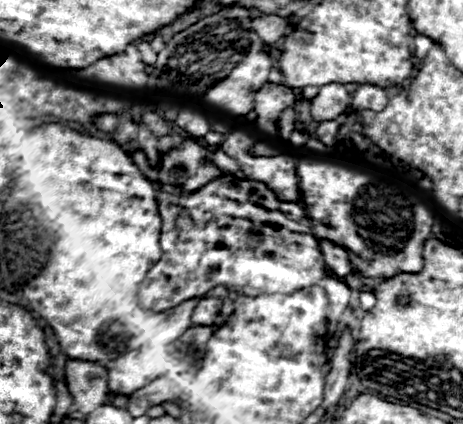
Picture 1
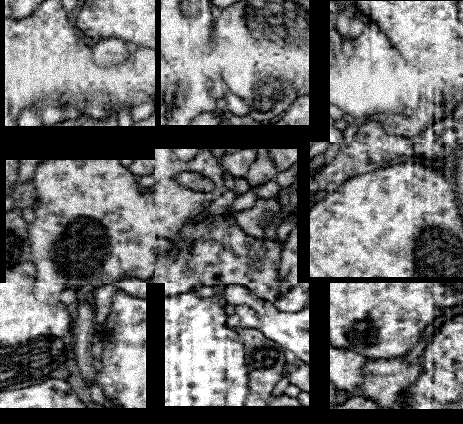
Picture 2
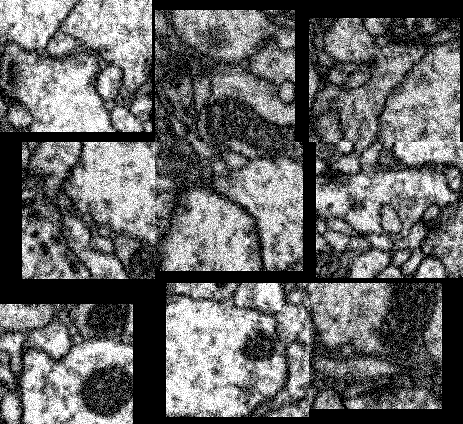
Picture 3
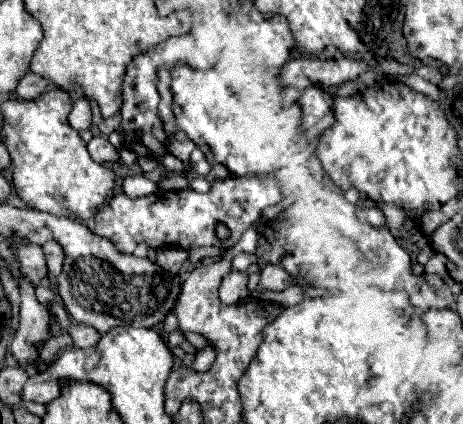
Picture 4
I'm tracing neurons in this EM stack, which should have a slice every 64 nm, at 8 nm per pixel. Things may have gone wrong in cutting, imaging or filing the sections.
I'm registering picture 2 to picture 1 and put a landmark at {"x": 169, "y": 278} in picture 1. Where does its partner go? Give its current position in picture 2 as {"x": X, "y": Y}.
{"x": 284, "y": 284}

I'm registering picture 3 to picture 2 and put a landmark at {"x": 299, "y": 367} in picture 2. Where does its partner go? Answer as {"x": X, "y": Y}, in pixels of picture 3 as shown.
{"x": 296, "y": 289}

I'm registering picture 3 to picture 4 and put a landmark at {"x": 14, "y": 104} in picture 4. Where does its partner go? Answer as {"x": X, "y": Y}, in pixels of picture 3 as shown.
{"x": 40, "y": 62}

